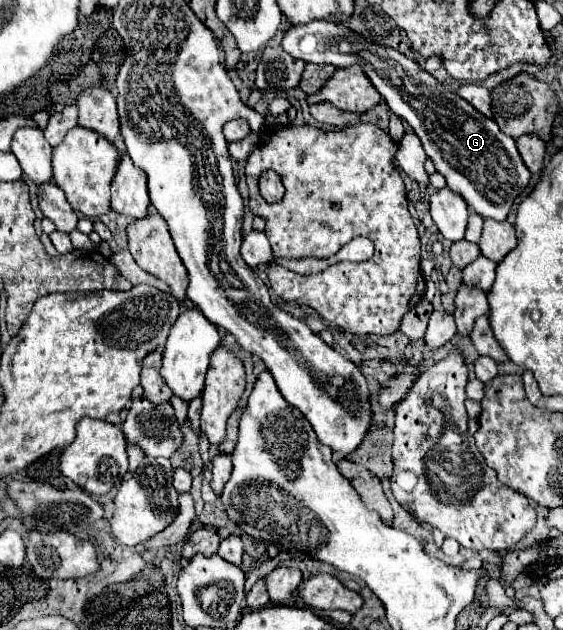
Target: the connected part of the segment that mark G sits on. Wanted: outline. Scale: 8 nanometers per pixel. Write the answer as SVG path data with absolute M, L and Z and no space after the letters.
M322 20L292 26L284 34L282 48L304 62L334 64L336 68L360 64L390 110L408 122L422 140L428 158L446 178L448 188L458 192L482 218L506 220L514 200L530 182L530 170L518 154L516 140L506 136L492 118L484 118L464 98L438 84L432 74L422 70L412 58L388 46L380 48L372 42L354 42L352 32L344 26Z

